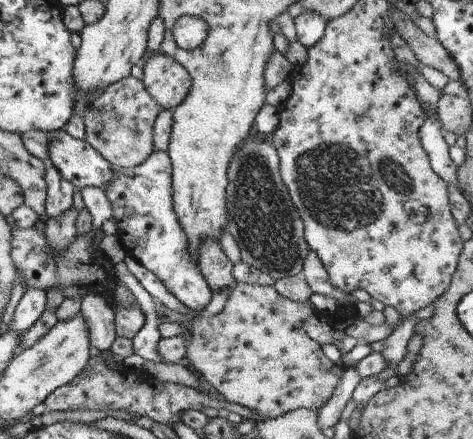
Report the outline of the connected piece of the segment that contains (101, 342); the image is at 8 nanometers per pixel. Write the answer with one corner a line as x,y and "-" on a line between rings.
87,293
81,300
78,313
81,313
91,347
98,351
110,351
113,339
117,337
114,327
113,309
102,296

